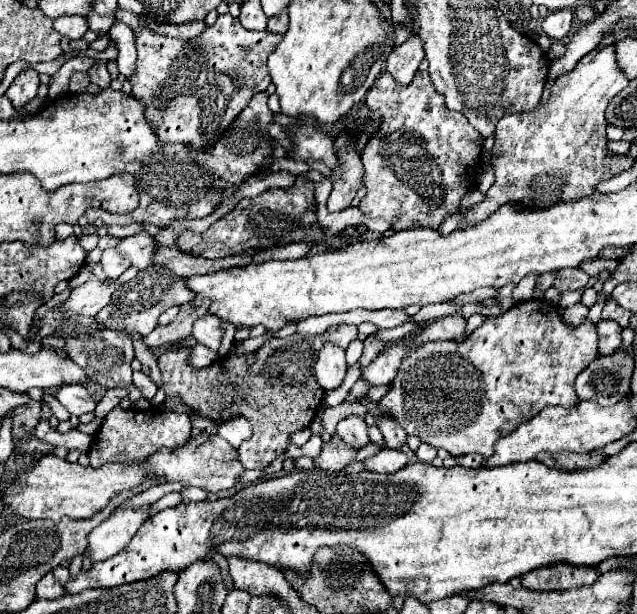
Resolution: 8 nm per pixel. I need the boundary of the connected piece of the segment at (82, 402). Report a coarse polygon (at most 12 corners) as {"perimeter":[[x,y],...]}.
{"perimeter":[[64,385],[56,399],[72,413],[92,413],[94,397],[84,385]]}

